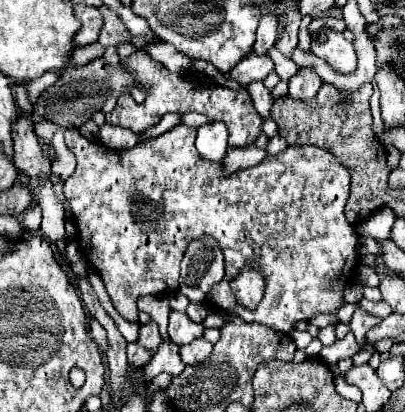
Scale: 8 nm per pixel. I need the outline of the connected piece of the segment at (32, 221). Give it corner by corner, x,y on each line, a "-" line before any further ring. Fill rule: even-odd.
34,205
32,209
24,213
24,229
26,229
26,237
40,229
40,207
38,205

